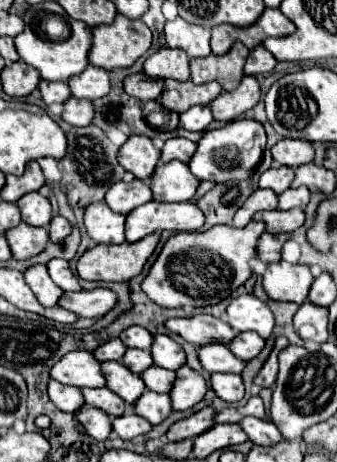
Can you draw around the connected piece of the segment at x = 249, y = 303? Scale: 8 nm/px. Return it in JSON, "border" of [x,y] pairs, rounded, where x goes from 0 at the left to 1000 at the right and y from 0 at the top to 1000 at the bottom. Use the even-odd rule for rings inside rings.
{"border":[[[721,636],[691,645],[662,688],[697,719],[751,714],[774,732],[798,732],[816,701],[798,662],[769,645],[757,645],[751,636]]]}

